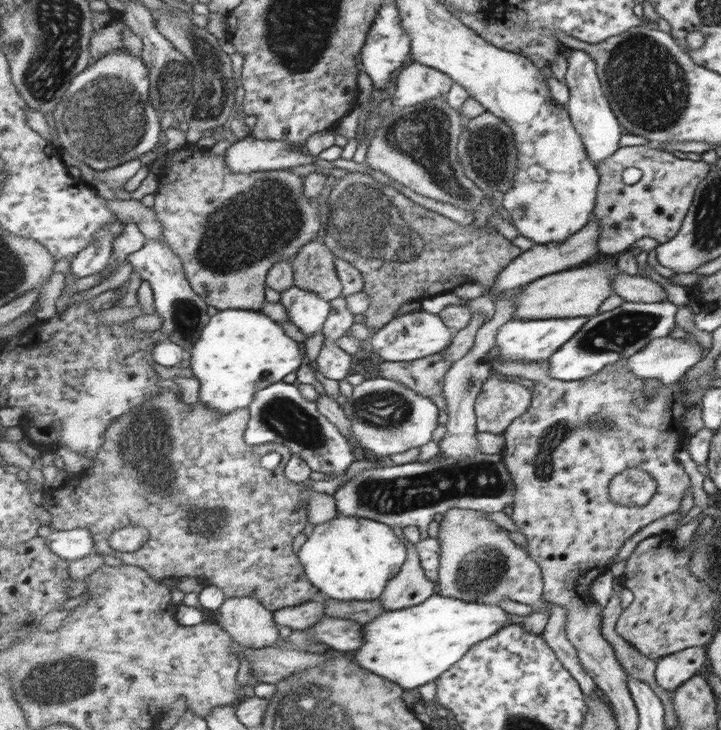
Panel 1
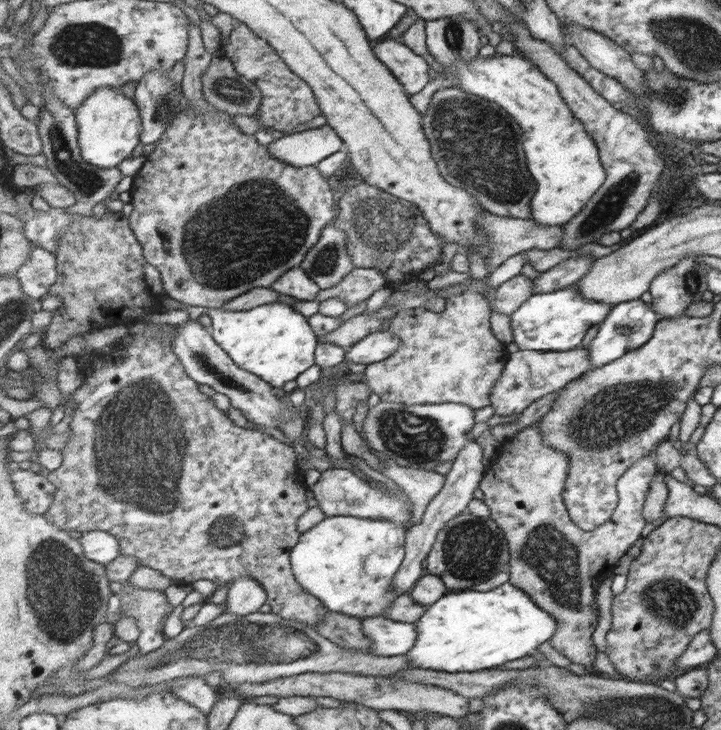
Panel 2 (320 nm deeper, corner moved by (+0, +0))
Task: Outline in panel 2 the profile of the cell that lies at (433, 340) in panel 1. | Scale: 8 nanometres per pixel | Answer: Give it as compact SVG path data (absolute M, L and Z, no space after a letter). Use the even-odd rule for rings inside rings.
M381 330L373 333L373 335L366 336L361 342L354 344L347 350L345 359L367 366L373 363L380 363L389 358L400 347L401 341L391 331Z

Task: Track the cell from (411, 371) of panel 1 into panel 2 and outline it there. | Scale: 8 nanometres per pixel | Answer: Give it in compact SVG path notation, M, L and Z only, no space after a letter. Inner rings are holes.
M474 290L449 296L443 312L435 312L425 306L399 312L390 322L388 330L402 340L400 347L389 358L368 365L365 370L366 384L372 388L373 397L396 406L454 402L477 409L491 405L492 389L501 381L511 355L508 346L493 334L491 320L490 302Z

